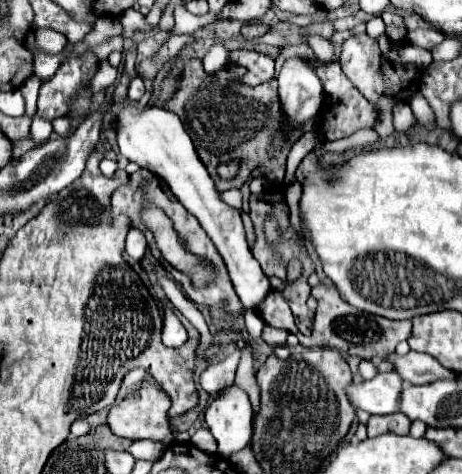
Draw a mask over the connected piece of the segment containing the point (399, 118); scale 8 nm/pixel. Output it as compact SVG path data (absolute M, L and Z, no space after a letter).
M398 103L394 109L394 127L398 133L406 133L412 127L416 127L416 117L412 113L412 109L408 107L408 103Z

